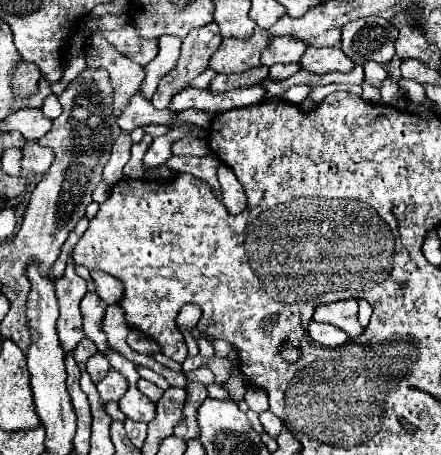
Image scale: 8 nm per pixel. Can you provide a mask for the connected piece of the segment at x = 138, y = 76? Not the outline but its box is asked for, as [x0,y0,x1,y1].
[85,57,145,119]

